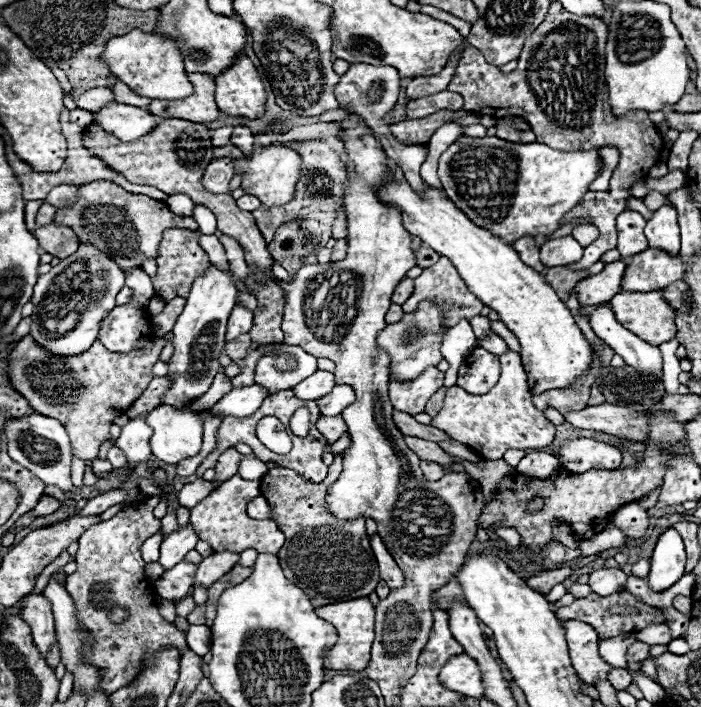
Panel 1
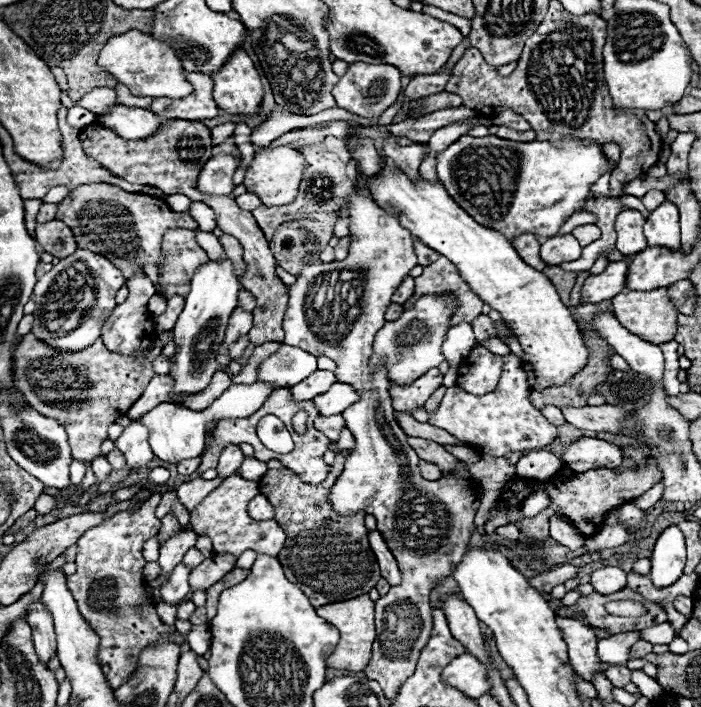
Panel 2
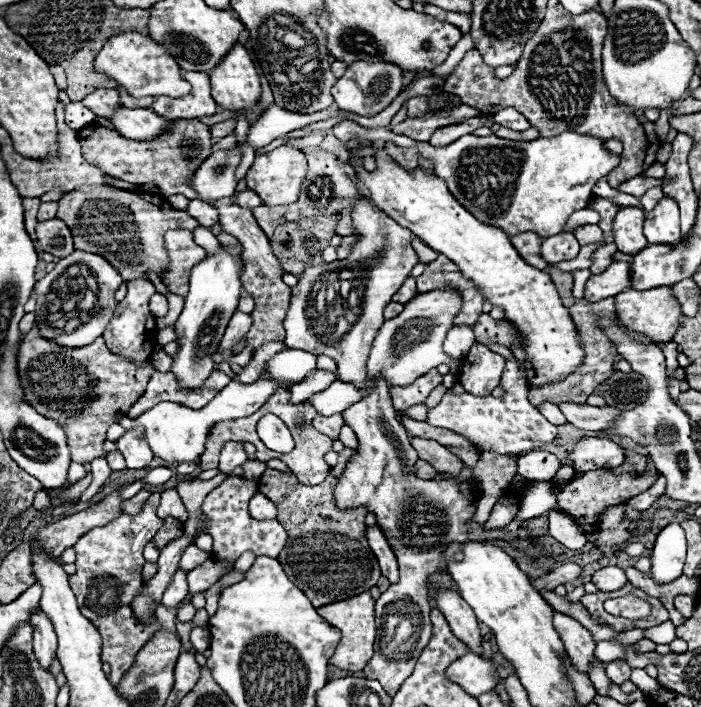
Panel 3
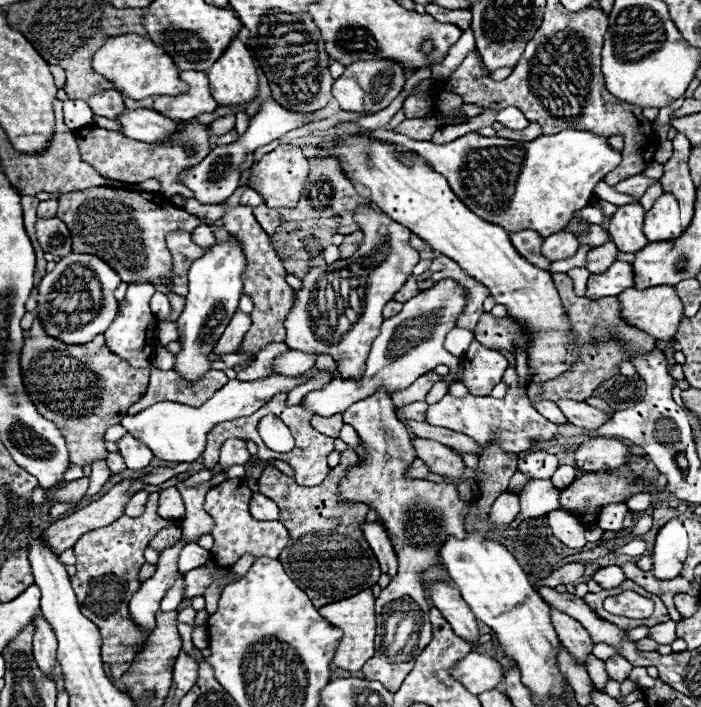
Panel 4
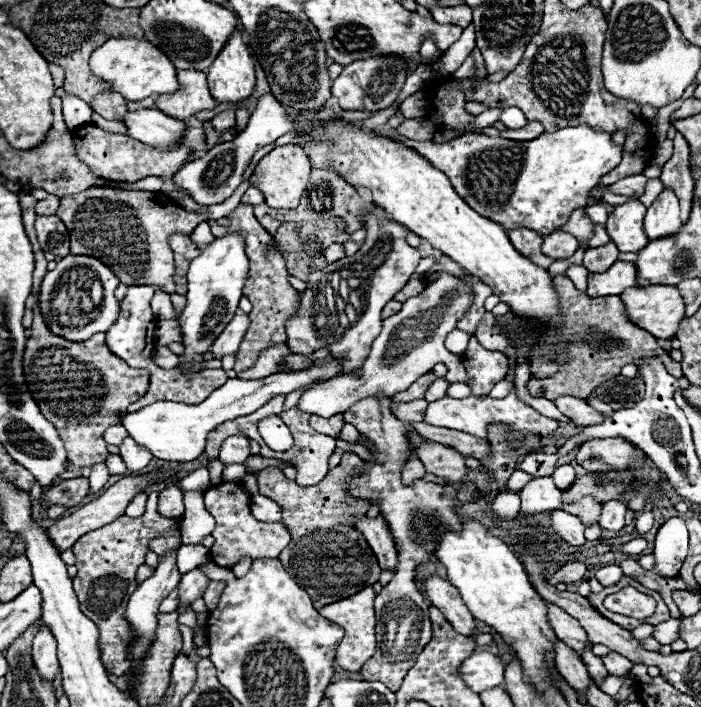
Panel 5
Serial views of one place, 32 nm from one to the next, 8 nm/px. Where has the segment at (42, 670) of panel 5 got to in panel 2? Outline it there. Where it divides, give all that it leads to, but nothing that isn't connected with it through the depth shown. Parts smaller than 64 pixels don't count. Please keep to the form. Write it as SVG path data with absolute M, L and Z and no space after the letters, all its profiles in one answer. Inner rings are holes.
M42 600L34 602L28 610L26 622L32 626L32 636L34 636L34 648L44 666L48 666L50 658L56 652L56 634L54 634L54 624L52 616L44 608Z

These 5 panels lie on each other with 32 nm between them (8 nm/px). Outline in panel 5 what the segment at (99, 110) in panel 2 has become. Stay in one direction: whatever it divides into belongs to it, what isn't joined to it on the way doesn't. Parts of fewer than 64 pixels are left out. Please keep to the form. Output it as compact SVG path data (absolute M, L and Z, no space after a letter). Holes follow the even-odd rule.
M104 92L104 94L96 96L92 110L108 120L120 120L120 122L124 120L124 114L128 114L126 100L116 92Z

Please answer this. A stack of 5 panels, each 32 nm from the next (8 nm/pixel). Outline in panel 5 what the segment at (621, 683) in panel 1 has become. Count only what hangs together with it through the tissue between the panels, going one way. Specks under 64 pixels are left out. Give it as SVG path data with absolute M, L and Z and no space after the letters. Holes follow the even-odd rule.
M610 652L608 656L602 656L602 662L604 662L606 670L614 676L624 676L632 668L632 662L628 658L624 658L622 654L618 654L618 652Z

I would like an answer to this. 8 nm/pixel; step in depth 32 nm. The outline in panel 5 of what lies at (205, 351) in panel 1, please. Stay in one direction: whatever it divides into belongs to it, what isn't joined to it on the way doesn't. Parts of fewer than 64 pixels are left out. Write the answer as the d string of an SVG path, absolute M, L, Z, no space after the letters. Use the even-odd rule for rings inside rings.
M226 232L222 238L206 244L190 262L188 268L188 304L184 306L178 322L184 334L184 348L186 352L180 356L180 366L186 370L202 370L200 362L204 360L202 354L210 350L214 338L224 330L224 326L232 320L238 300L242 296L242 288L248 276L248 256L246 256L246 242L240 232Z

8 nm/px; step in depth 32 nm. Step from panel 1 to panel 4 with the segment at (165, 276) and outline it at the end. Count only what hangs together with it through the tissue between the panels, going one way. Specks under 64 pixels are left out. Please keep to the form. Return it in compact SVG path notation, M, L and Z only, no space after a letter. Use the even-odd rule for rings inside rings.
M170 232L166 236L168 248L174 258L174 268L172 268L172 292L186 296L188 294L188 268L196 258L204 254L204 248L192 242L188 232Z

